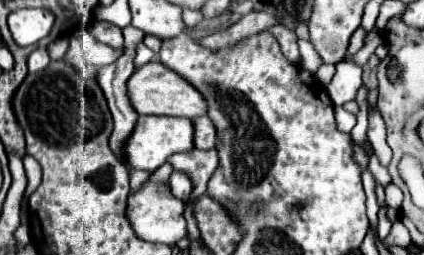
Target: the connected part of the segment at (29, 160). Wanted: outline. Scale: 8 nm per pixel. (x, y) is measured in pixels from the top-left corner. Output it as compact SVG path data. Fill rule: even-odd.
M25 154L23 156L23 164L25 164L25 172L27 172L27 176L29 176L29 186L27 186L27 194L25 194L25 200L29 198L29 194L37 188L37 184L39 184L39 164L37 164L37 160L33 158L33 156L29 156L29 154Z

